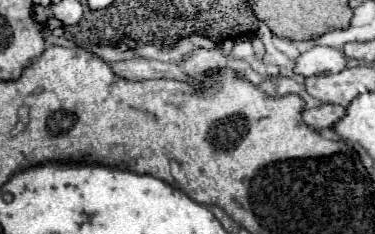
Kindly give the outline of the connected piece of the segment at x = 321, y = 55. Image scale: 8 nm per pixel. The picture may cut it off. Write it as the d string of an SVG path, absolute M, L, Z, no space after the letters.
M314 46L312 50L300 54L300 58L296 60L296 72L302 76L336 74L336 72L342 72L346 64L348 64L348 58L340 48Z

